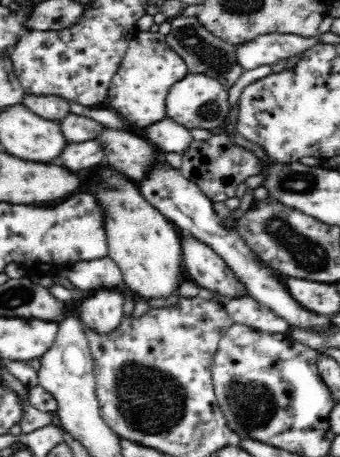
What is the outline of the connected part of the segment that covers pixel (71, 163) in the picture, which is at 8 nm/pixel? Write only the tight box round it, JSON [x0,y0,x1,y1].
[56,140,106,172]

